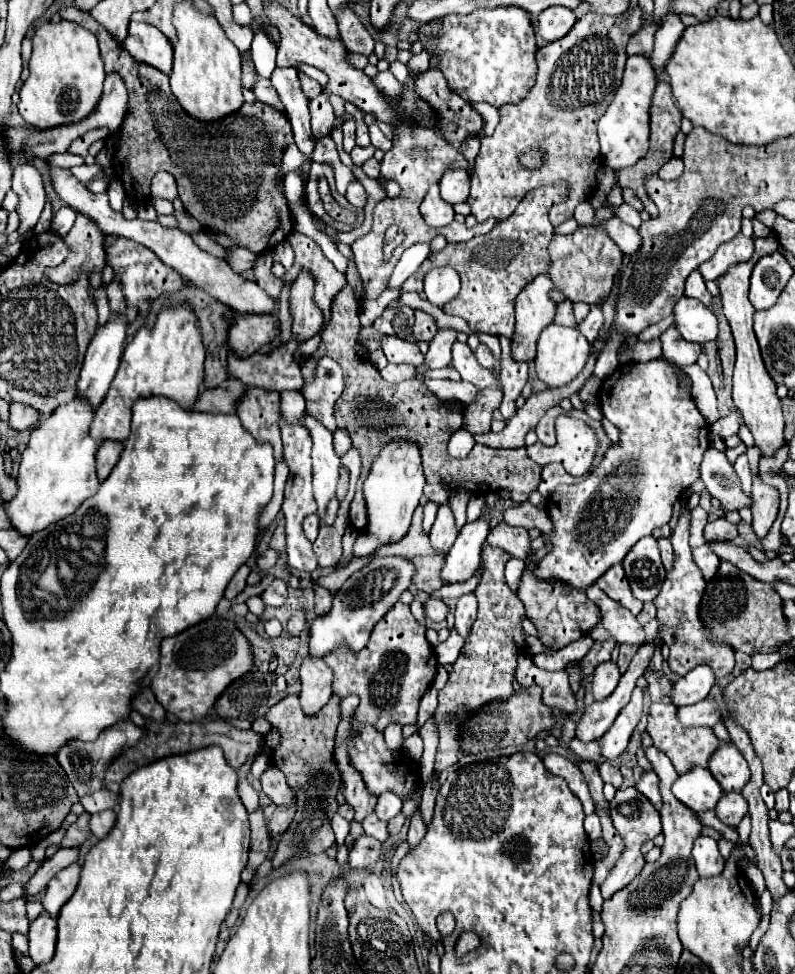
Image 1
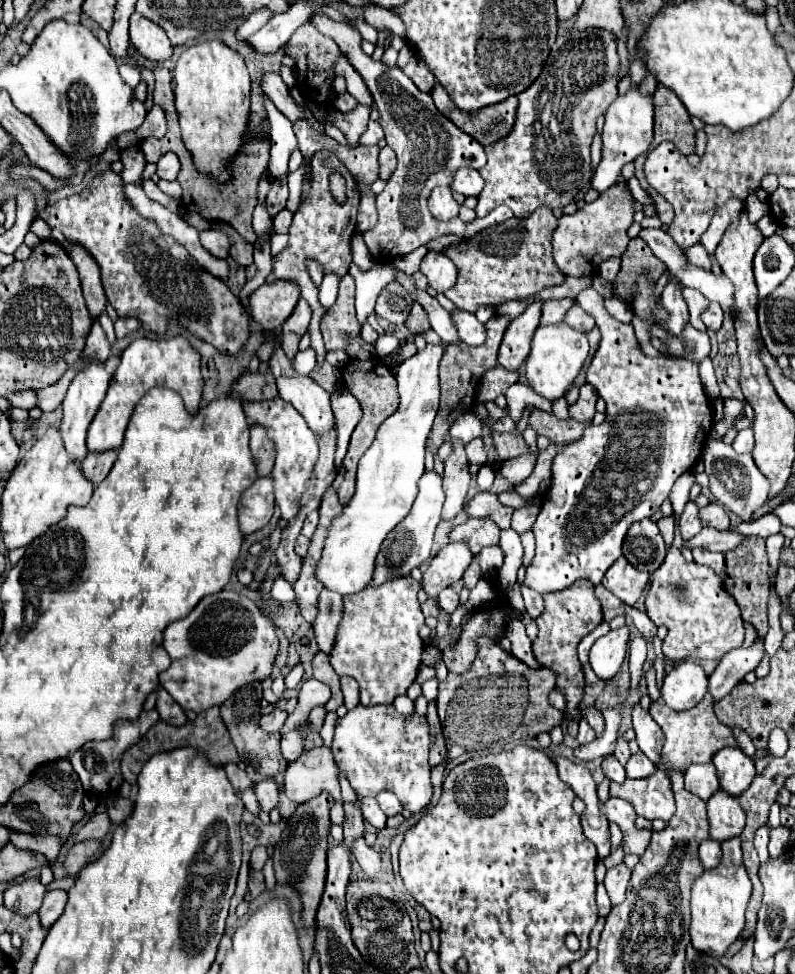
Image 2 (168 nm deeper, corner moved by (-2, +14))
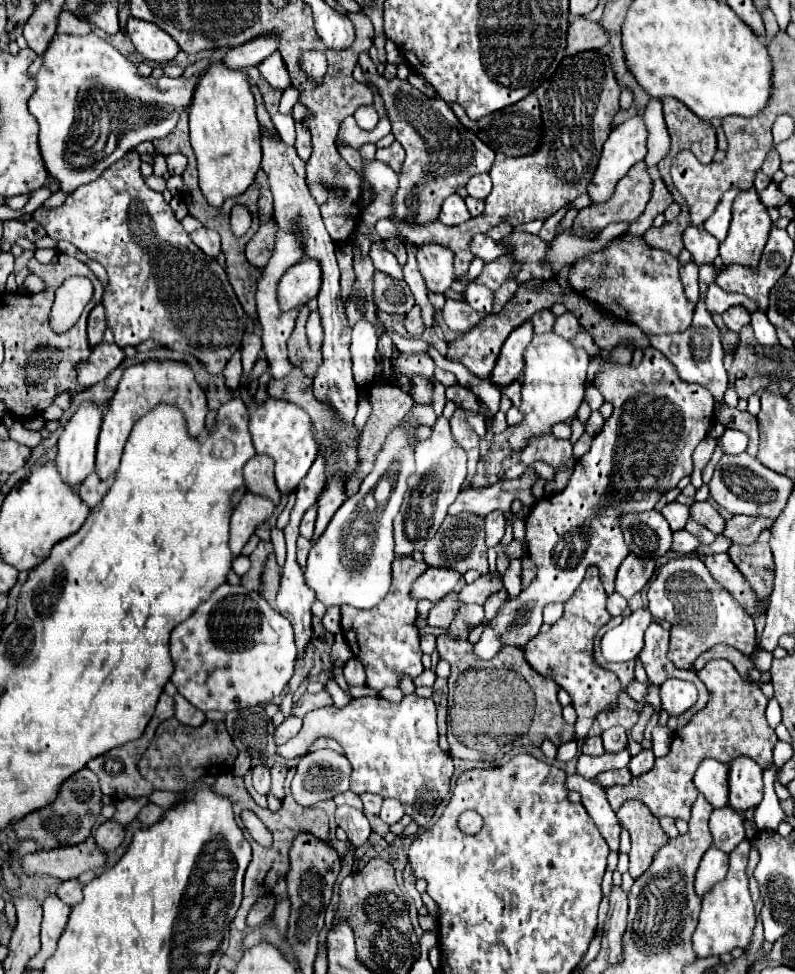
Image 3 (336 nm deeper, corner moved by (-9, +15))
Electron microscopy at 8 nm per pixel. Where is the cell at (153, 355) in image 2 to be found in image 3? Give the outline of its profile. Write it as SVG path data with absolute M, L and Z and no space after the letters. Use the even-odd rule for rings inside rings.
M146 360L146 362L140 362L140 364L128 366L124 370L124 374L122 374L122 380L120 380L120 384L116 388L114 398L110 400L110 404L108 404L108 408L104 412L102 430L100 430L100 436L98 436L98 450L96 450L96 472L100 476L96 472L92 472L80 484L80 496L90 508L94 508L102 500L106 490L112 486L112 482L114 482L112 472L116 472L116 468L120 464L120 456L122 456L126 438L128 438L134 422L140 416L144 416L148 410L152 410L156 404L162 404L162 402L176 404L184 412L184 416L188 420L188 432L192 436L200 436L200 432L204 430L204 418L208 414L206 396L204 396L204 390L200 390L200 386L198 386L198 382L194 378L194 372L186 362Z

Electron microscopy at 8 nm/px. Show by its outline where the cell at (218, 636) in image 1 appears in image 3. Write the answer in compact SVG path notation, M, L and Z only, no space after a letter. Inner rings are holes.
M222 584L206 602L196 608L188 620L180 622L172 630L170 656L174 662L174 674L170 680L192 706L200 708L202 712L232 712L236 708L268 704L286 688L294 672L296 644L290 622L280 612L276 612L258 592L250 592L244 586Z

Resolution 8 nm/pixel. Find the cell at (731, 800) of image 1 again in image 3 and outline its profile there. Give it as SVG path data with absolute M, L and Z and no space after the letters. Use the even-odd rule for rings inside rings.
M730 806L714 810L710 816L710 832L714 846L730 854L746 838L744 818Z

